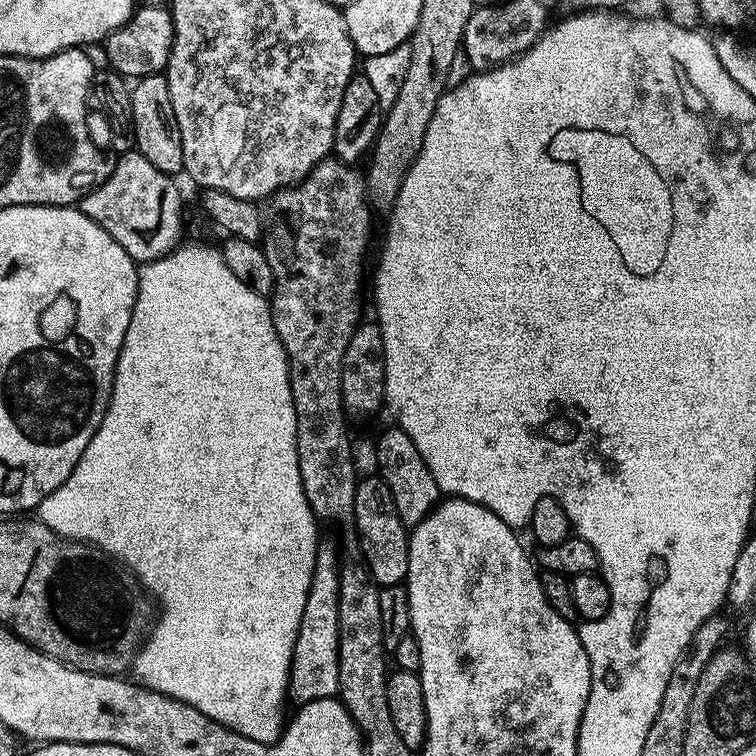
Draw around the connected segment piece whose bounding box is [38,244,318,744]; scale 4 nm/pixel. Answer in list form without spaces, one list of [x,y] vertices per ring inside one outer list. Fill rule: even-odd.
[[[192,244],[189,248],[184,247],[177,247],[175,252],[169,252],[163,260],[149,260],[139,265],[138,298],[134,302],[134,310],[130,318],[130,330],[126,330],[126,338],[122,342],[122,350],[116,363],[116,373],[112,383],[112,397],[108,403],[108,409],[98,426],[98,430],[94,430],[94,438],[90,438],[86,450],[82,450],[82,458],[78,458],[78,466],[74,466],[70,478],[66,478],[66,482],[62,482],[62,486],[58,486],[58,490],[51,492],[40,504],[38,519],[41,524],[44,524],[50,530],[54,530],[59,536],[67,536],[69,540],[82,540],[86,544],[99,548],[101,552],[108,553],[113,560],[117,562],[122,561],[123,567],[127,568],[140,581],[141,585],[155,597],[158,604],[158,599],[160,599],[160,604],[164,607],[164,613],[161,614],[160,621],[158,621],[158,616],[150,635],[140,645],[140,651],[136,653],[134,673],[136,672],[135,679],[139,683],[143,684],[146,688],[154,689],[155,692],[162,693],[163,696],[181,700],[198,710],[202,710],[202,714],[206,714],[206,718],[210,718],[219,724],[224,724],[230,730],[234,730],[254,742],[275,744],[281,739],[280,707],[286,704],[288,675],[290,674],[292,655],[294,654],[294,642],[298,638],[298,628],[302,622],[302,610],[306,610],[306,594],[312,585],[314,558],[316,557],[316,545],[318,543],[318,535],[316,536],[318,521],[315,514],[310,510],[310,502],[306,502],[306,494],[302,490],[302,474],[298,470],[296,407],[294,406],[294,398],[290,390],[288,355],[284,349],[284,343],[281,342],[274,330],[272,309],[269,301],[265,297],[254,294],[254,290],[250,290],[250,286],[246,286],[246,282],[238,282],[238,278],[234,278],[234,274],[230,274],[230,270],[225,266],[223,260],[220,259],[220,253],[215,247],[203,248],[200,244]]]

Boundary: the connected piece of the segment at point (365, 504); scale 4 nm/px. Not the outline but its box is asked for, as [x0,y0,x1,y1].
[352,474,409,585]

